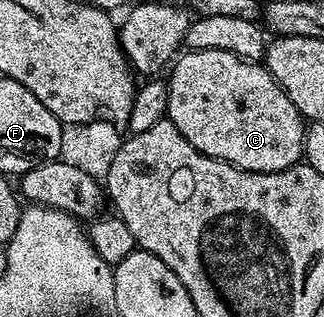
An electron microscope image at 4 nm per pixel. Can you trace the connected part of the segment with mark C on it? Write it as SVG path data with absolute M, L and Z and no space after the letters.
M189 50L172 63L168 74L168 121L179 128L179 132L199 153L218 158L220 162L231 164L238 170L264 174L286 170L302 161L306 119L301 117L295 104L291 104L287 92L283 92L281 85L261 62L250 62L248 58L240 58L222 50Z

